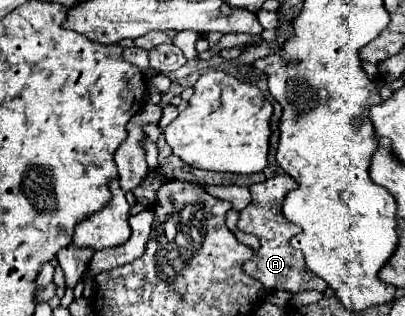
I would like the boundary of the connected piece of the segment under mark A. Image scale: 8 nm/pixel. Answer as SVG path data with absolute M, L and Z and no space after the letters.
M283 174L283 176L273 176L261 184L253 184L249 190L251 190L251 204L241 210L239 214L239 224L237 228L241 232L249 232L249 234L255 234L261 242L261 248L255 252L255 256L251 260L247 260L247 264L243 264L243 272L247 272L247 276L259 280L265 288L269 290L289 290L289 292L301 292L301 290L317 290L317 292L325 292L327 290L327 282L325 280L319 280L319 276L315 276L307 266L305 266L305 260L303 260L303 254L295 248L291 248L289 240L301 232L299 226L291 224L283 212L281 212L281 206L283 206L283 200L287 196L289 190L297 188L297 182Z

